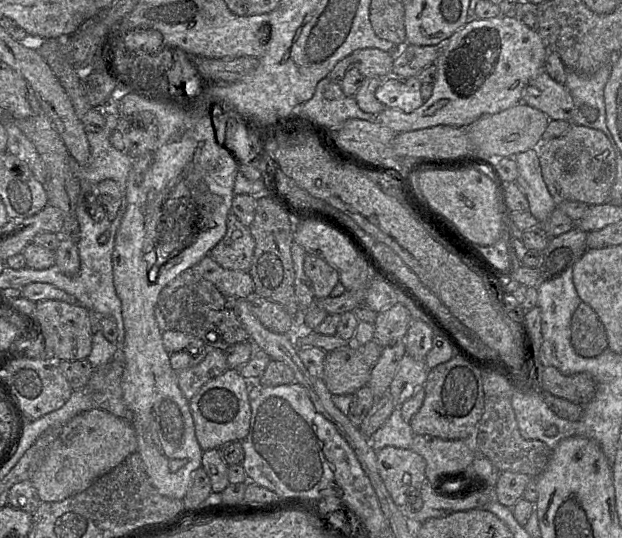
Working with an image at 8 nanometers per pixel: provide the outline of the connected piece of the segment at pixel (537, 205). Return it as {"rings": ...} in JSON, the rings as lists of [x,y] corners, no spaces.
{"rings":[[[530,149],[514,158],[518,167],[516,183],[529,202],[529,212],[541,224],[549,218],[557,204],[542,177],[539,151]]]}

